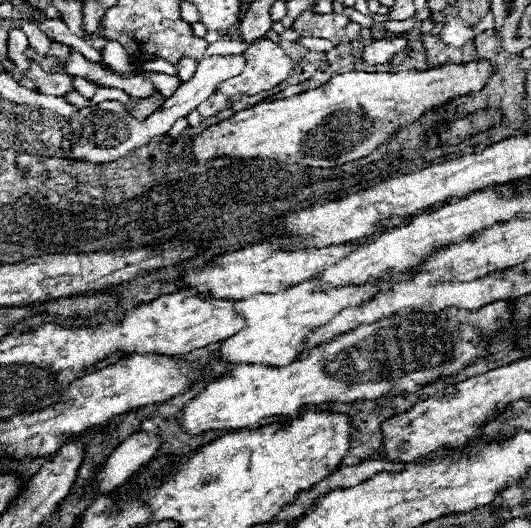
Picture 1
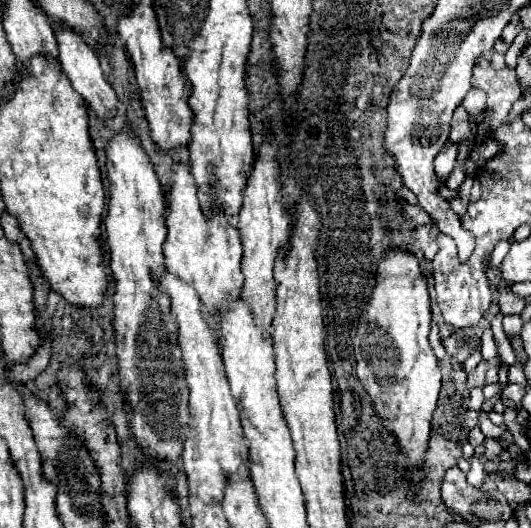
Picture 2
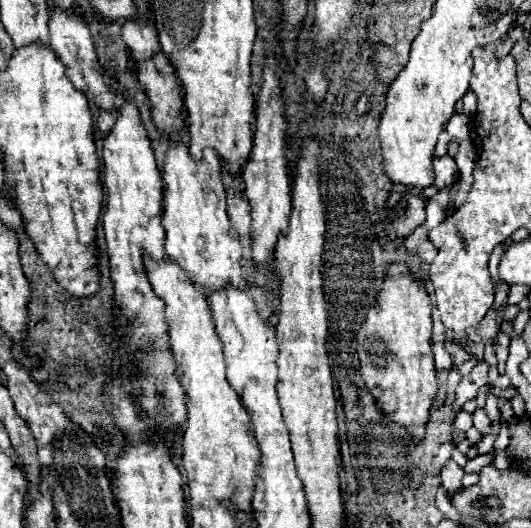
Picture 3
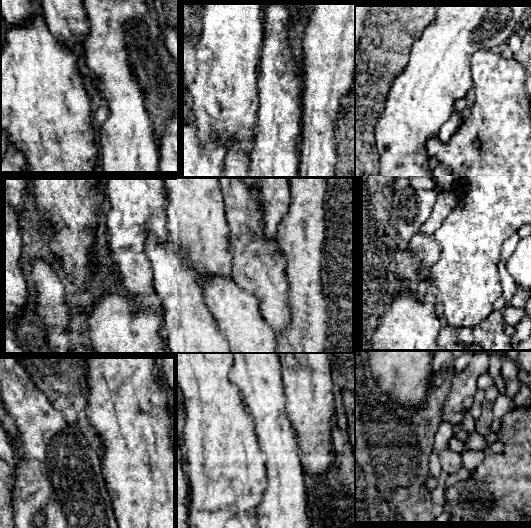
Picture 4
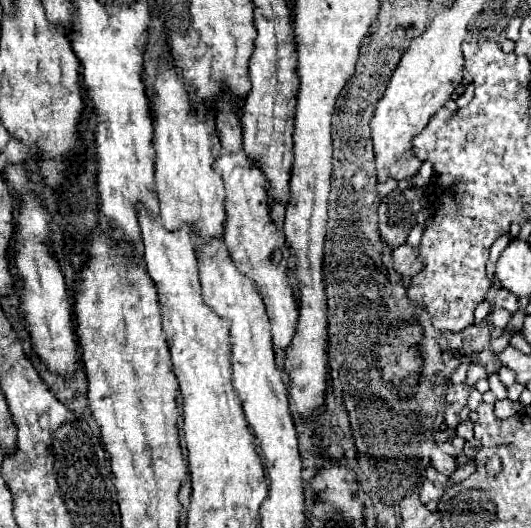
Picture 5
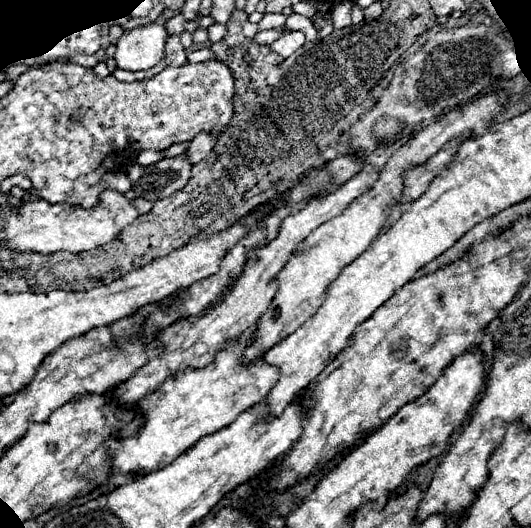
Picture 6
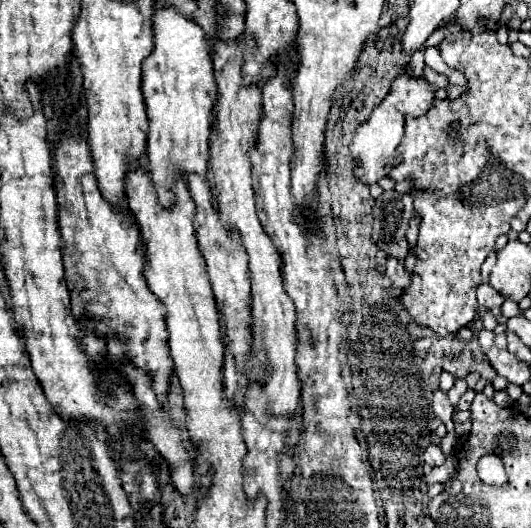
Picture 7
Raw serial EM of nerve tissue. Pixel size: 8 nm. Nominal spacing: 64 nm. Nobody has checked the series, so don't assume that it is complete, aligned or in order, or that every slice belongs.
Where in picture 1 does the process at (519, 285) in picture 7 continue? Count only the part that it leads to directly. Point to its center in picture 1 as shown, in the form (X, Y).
(218, 4)

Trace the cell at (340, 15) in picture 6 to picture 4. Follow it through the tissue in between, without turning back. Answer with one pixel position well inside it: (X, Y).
(451, 462)

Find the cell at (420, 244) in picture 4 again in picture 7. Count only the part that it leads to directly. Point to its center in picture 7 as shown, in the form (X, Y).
(398, 273)

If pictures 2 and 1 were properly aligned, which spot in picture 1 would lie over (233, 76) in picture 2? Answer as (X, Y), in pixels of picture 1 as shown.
(86, 328)

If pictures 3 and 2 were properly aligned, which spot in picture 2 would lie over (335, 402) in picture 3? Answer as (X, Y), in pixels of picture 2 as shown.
(335, 402)

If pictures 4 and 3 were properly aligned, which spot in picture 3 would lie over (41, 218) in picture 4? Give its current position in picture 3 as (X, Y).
(35, 214)

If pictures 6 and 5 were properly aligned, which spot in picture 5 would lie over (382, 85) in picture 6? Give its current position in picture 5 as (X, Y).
(358, 456)

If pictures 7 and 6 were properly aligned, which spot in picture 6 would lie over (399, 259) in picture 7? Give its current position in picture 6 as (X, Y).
(192, 152)

